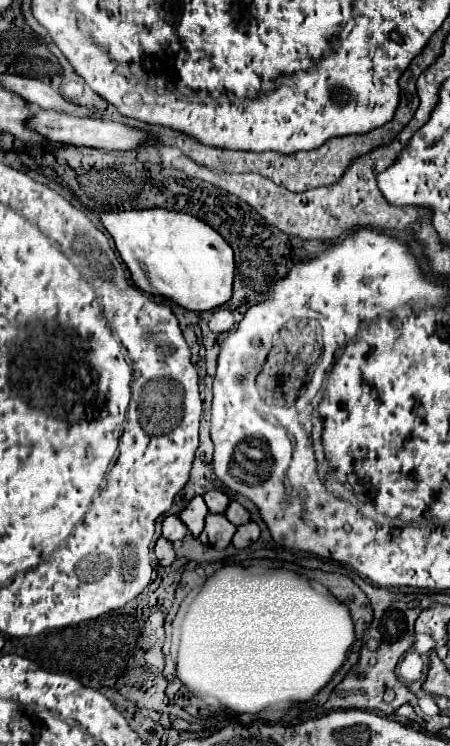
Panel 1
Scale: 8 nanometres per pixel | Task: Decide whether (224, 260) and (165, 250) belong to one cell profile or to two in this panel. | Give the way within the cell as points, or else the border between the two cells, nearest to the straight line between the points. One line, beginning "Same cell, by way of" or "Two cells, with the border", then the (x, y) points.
Same cell, by way of (197, 258)

